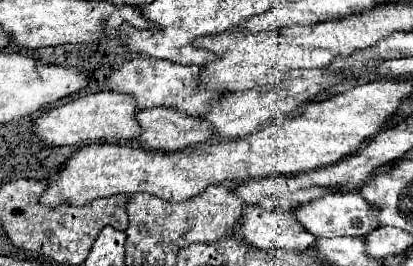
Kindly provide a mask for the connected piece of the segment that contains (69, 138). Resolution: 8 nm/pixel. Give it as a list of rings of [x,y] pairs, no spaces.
[[[118,92],[84,94],[68,104],[44,112],[34,124],[34,134],[48,146],[66,146],[66,144],[74,146],[102,138],[104,142],[126,142],[142,134],[136,122],[138,112],[140,108],[136,104],[136,98],[130,94],[118,94]]]

